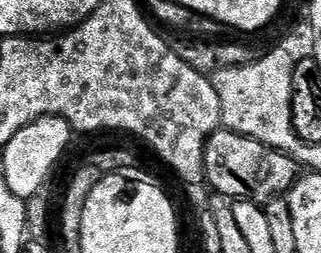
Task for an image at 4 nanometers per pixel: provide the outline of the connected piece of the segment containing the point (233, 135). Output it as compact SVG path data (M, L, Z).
M217 130L208 139L204 151L204 175L206 184L229 201L252 200L264 206L269 200L283 197L290 191L301 175L301 165L285 152L274 150L257 140L246 138L237 132Z

